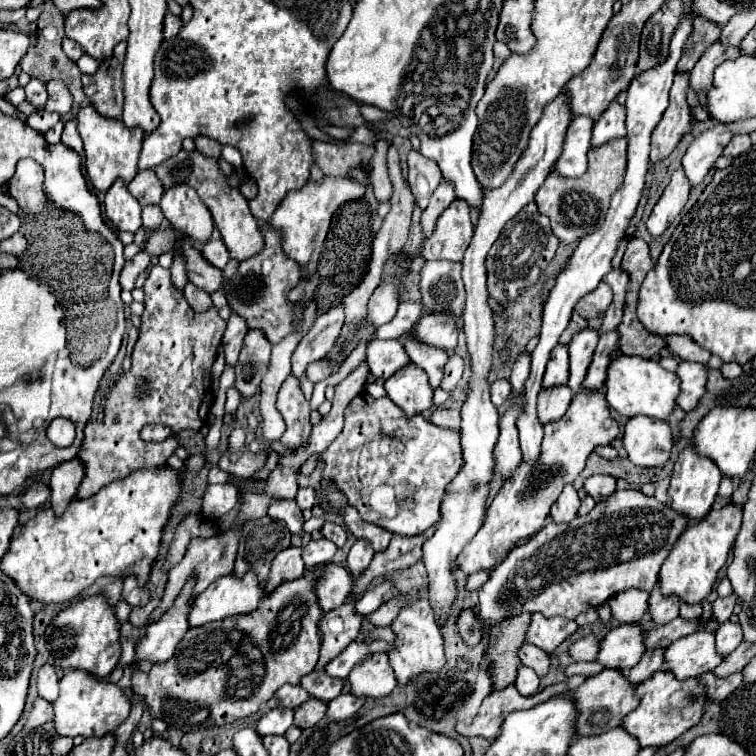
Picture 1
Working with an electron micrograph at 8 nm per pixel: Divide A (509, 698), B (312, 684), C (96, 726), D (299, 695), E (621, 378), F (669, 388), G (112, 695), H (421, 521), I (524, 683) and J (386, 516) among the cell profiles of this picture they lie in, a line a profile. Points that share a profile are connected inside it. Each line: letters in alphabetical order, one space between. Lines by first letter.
A
B
C G
D
E F
H J
I

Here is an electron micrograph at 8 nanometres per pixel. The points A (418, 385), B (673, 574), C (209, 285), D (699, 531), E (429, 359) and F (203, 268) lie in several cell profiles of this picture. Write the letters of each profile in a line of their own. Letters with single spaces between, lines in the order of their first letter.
A
B D
C F
E

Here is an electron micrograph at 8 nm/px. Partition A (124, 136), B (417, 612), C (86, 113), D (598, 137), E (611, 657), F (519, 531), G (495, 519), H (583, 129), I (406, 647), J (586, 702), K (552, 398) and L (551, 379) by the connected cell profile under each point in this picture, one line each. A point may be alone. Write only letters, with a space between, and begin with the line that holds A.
A C
B I
D
E
F G
H
J
K
L

